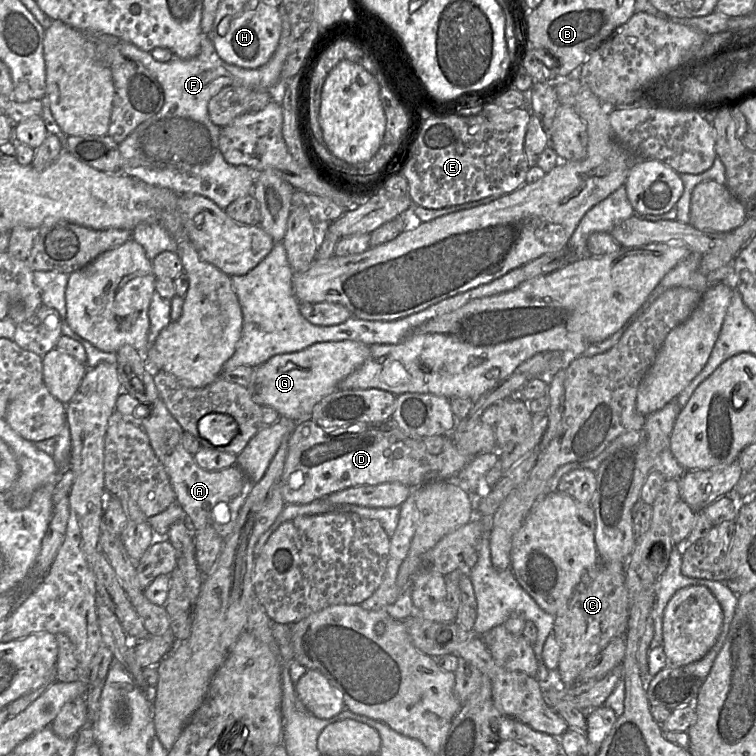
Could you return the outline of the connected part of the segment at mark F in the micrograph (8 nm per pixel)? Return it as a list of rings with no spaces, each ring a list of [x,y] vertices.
[[[282,3],[278,5],[281,18],[281,34],[278,45],[271,58],[258,68],[243,68],[224,62],[217,54],[209,35],[203,35],[198,55],[191,59],[173,57],[166,62],[155,60],[151,52],[146,52],[126,41],[118,44],[121,52],[148,69],[160,82],[164,91],[162,108],[151,118],[141,123],[127,138],[118,144],[124,174],[140,179],[153,186],[167,188],[178,195],[200,195],[212,200],[225,210],[230,203],[251,194],[258,171],[245,165],[234,166],[227,163],[219,149],[221,127],[215,125],[208,114],[209,100],[225,86],[243,86],[253,90],[268,90],[280,79],[280,72],[289,53],[291,26],[288,14]]]

